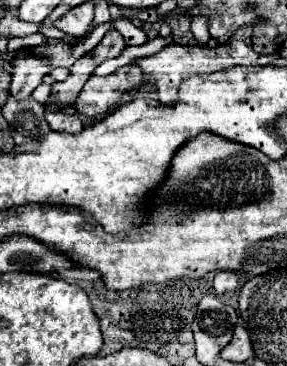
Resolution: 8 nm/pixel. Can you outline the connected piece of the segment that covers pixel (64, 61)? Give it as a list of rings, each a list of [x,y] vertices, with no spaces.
[[[110,20],[110,22],[104,22],[104,24],[94,26],[92,32],[88,36],[84,36],[84,38],[62,38],[62,40],[54,40],[52,44],[32,46],[32,48],[24,48],[24,50],[30,52],[30,54],[34,54],[40,60],[48,60],[50,66],[70,68],[76,60],[80,60],[80,56],[84,56],[92,48],[96,48],[96,44],[112,28],[114,28],[114,24]]]

